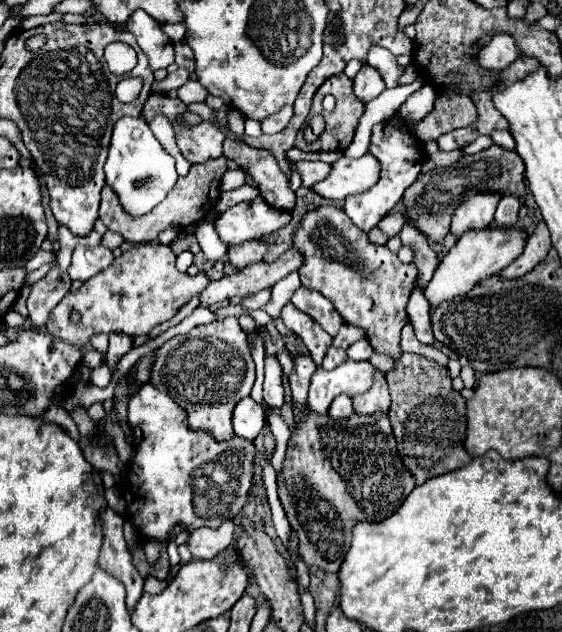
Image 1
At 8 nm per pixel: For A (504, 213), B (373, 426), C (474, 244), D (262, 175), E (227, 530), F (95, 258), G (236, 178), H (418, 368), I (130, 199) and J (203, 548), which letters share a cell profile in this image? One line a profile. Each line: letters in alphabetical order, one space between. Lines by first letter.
A
B
C
D
E J
F
G
H
I

